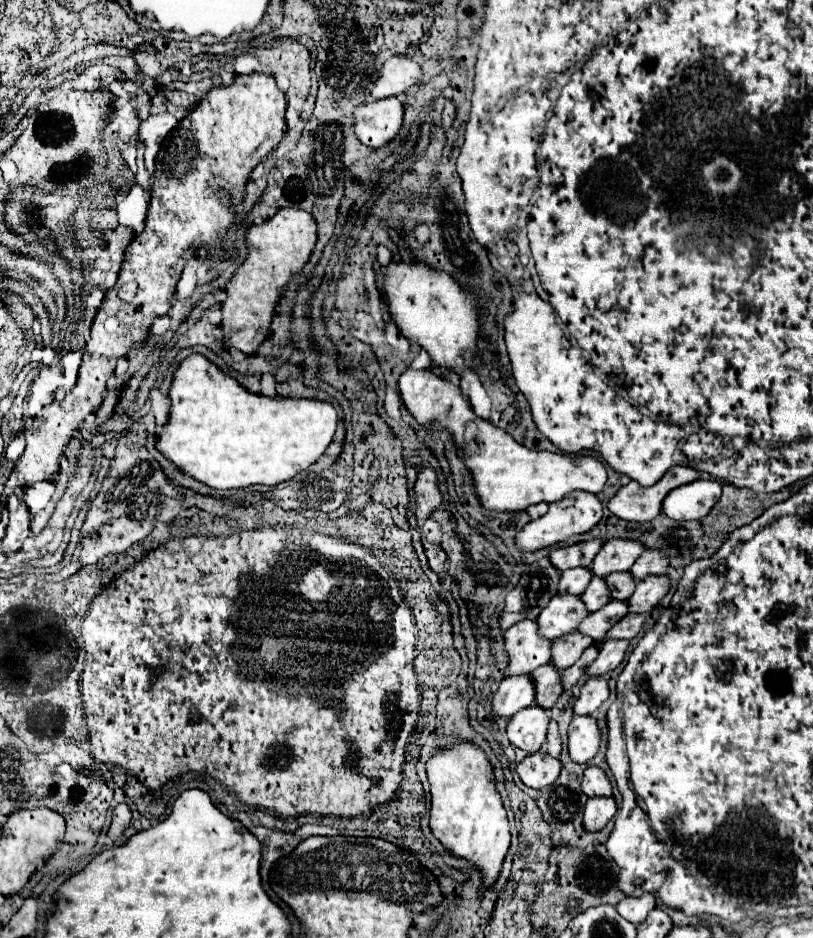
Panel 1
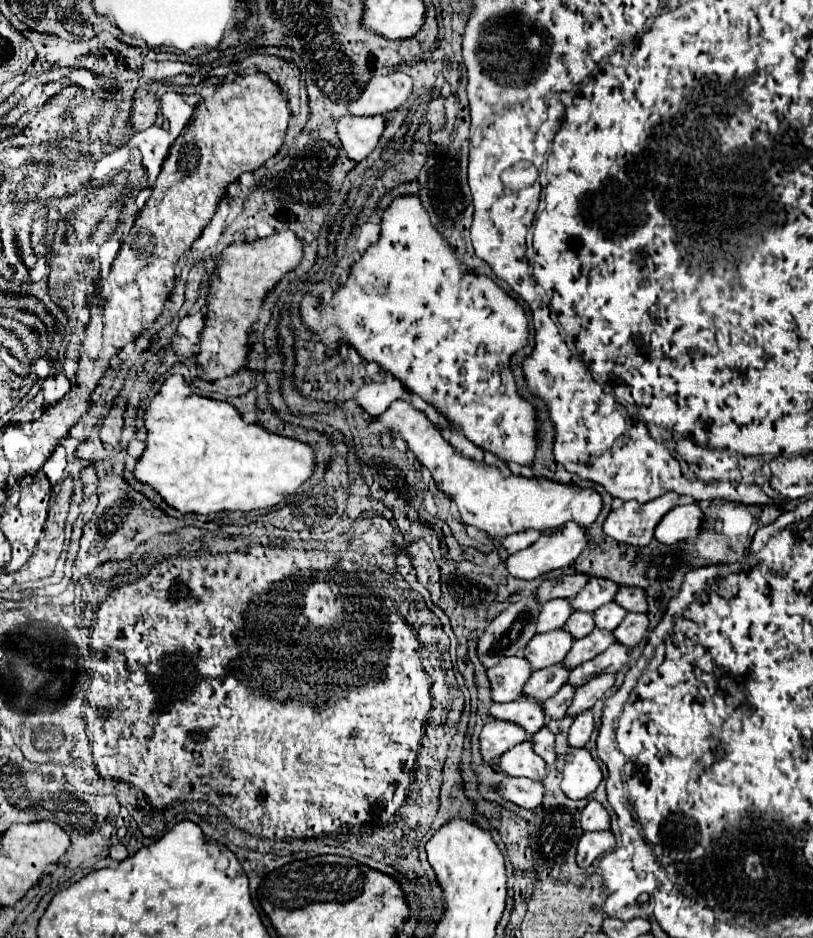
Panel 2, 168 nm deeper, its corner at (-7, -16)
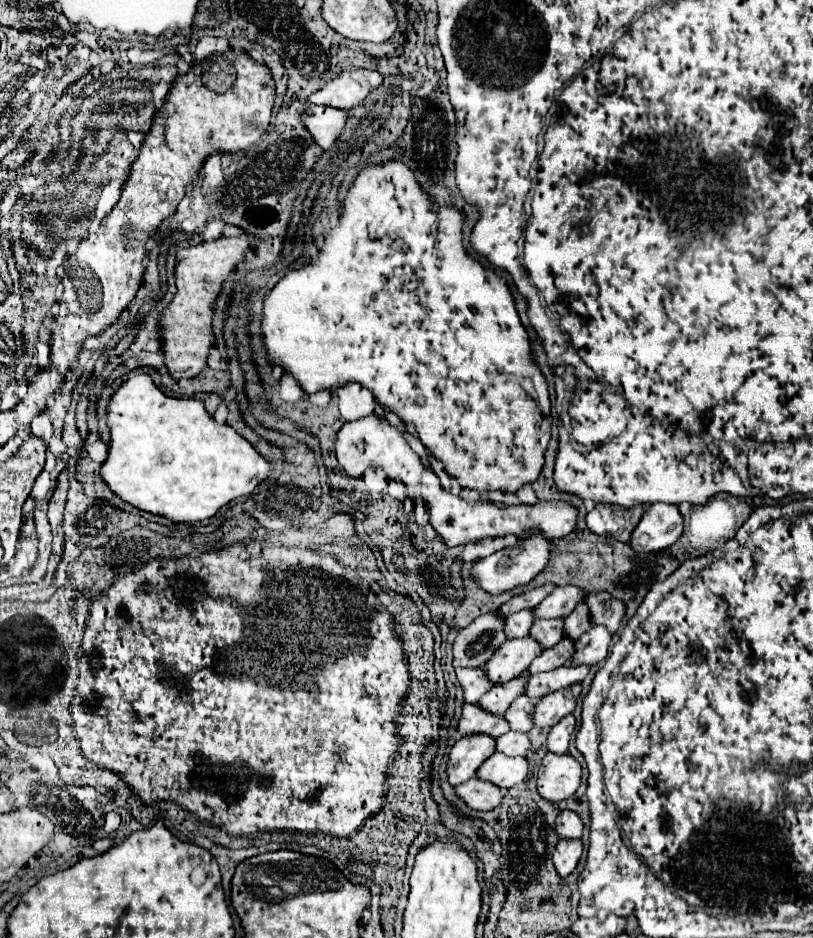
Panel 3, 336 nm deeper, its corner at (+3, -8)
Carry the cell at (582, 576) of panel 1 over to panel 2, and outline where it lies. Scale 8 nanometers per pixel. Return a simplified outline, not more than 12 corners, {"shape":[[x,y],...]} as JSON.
{"shape":[[570,600],[542,604],[538,632],[566,624],[574,610]]}

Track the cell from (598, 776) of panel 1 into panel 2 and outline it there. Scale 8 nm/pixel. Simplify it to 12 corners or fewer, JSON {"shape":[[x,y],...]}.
{"shape":[[590,800],[580,822],[586,832],[610,828],[610,814]]}

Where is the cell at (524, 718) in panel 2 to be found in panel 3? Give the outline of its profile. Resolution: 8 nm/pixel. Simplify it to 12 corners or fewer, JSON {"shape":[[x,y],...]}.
{"shape":[[466,704],[456,728],[462,736],[486,734],[498,738],[508,722]]}

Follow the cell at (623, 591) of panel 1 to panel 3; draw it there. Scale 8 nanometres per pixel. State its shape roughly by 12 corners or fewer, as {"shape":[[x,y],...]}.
{"shape":[[582,602],[564,616],[564,638],[578,640],[590,628]]}

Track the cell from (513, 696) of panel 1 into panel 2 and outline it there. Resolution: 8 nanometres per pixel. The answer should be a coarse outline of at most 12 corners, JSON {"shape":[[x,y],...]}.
{"shape":[[490,720],[480,750],[490,760],[526,738],[518,724]]}

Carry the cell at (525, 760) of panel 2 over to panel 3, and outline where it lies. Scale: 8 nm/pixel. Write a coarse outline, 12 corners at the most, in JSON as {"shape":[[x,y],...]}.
{"shape":[[494,752],[476,772],[510,790],[528,778],[524,756]]}

